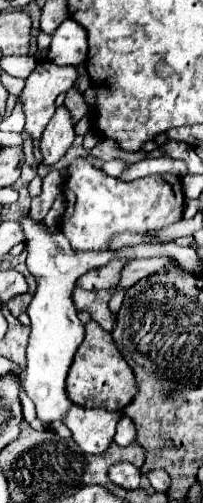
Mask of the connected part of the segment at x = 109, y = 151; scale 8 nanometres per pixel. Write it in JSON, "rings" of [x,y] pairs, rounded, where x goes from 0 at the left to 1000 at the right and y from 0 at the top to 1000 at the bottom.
{"rings":[[[493,272],[483,288],[443,304],[502,320],[542,320],[542,316],[581,312],[581,316],[611,316],[621,324],[670,324],[719,312],[719,304],[631,304],[631,300],[601,300],[601,292],[581,296],[581,288],[532,272]]]}

